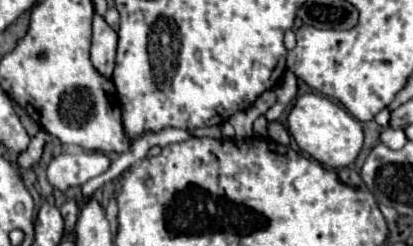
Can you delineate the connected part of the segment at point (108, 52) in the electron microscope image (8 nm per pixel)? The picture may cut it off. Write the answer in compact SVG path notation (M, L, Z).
M94 17L94 35L92 35L92 49L90 59L98 73L112 75L114 71L114 57L116 57L116 41L118 35L108 27L104 17Z

